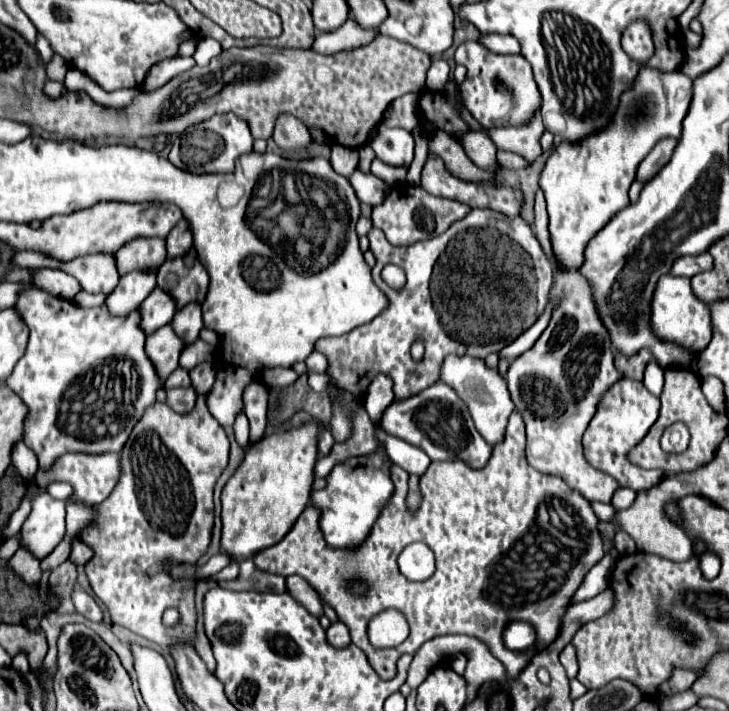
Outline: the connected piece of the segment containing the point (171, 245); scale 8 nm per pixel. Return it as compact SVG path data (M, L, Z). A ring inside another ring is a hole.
M181 219L167 235L167 257L173 259L179 255L185 255L191 247L193 247L193 233L191 233L189 221Z

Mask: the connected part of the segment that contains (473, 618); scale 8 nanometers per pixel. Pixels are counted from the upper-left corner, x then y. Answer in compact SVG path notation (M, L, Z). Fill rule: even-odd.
M519 411L511 413L505 439L495 445L493 455L483 469L471 469L459 461L431 463L427 473L419 479L423 499L417 511L409 511L405 503L409 493L407 471L393 465L391 481L395 485L395 491L389 503L383 505L369 537L359 547L351 551L327 547L319 527L321 511L309 505L283 541L259 551L253 557L255 567L273 575L301 575L303 579L307 579L311 587L321 595L321 599L335 609L339 621L349 627L353 643L367 653L373 669L383 679L395 675L395 661L401 653L415 655L415 651L425 641L451 633L461 633L484 641L489 651L505 665L505 675L509 679L517 679L517 673L521 673L531 659L527 659L525 653L513 653L505 649L503 627L507 627L507 623L511 621L529 621L531 625L535 625L537 645L533 647L533 651L543 651L557 639L571 597L583 583L587 571L605 555L605 545L597 529L597 517L591 509L591 503L579 491L569 489L569 485L561 477L539 473L525 461L525 423ZM413 541L425 543L435 553L437 561L433 577L421 583L407 581L397 567L399 553ZM335 579L359 579L367 583L367 587L363 593L355 595L349 589L335 587ZM391 607L407 615L411 633L407 641L397 649L375 649L367 639L367 623L373 615Z

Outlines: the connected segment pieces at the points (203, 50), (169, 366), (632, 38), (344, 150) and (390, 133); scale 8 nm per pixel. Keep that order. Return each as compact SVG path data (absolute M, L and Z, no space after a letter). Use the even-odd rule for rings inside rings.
M206 37L199 41L199 45L197 45L197 51L195 51L193 59L197 61L197 65L207 65L207 63L209 63L209 59L217 57L221 51L223 51L223 49L221 49L221 45L219 45L215 39Z
M171 323L159 327L147 337L147 355L153 359L161 379L167 379L167 375L179 367L179 353L183 347L185 343L177 337Z
M637 19L635 23L631 23L623 33L621 45L631 59L647 61L653 55L653 39L647 21Z
M333 143L331 145L331 165L337 173L349 177L351 171L357 169L357 163L359 163L359 155L355 149L349 149L349 147L343 147L343 145L337 145Z
M379 125L375 135L371 137L369 145L373 147L375 155L393 167L403 167L413 161L413 135L403 129L391 129L387 125Z

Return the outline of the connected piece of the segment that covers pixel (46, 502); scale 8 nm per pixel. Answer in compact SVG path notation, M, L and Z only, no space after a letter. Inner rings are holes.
M49 493L37 495L35 501L33 501L33 511L31 511L31 515L27 517L27 521L21 529L21 535L23 535L21 545L31 549L35 557L45 559L59 545L59 541L63 539L63 531L65 531L65 501L53 499Z

